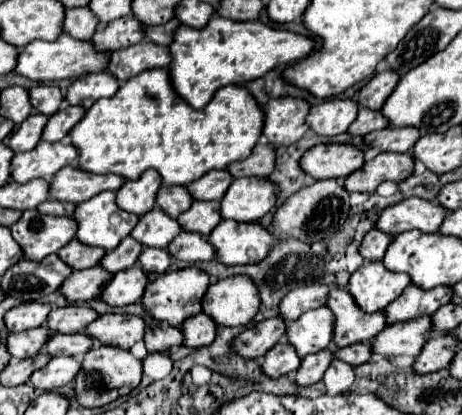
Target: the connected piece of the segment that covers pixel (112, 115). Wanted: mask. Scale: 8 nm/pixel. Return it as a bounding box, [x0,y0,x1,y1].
[70,69,264,185]

